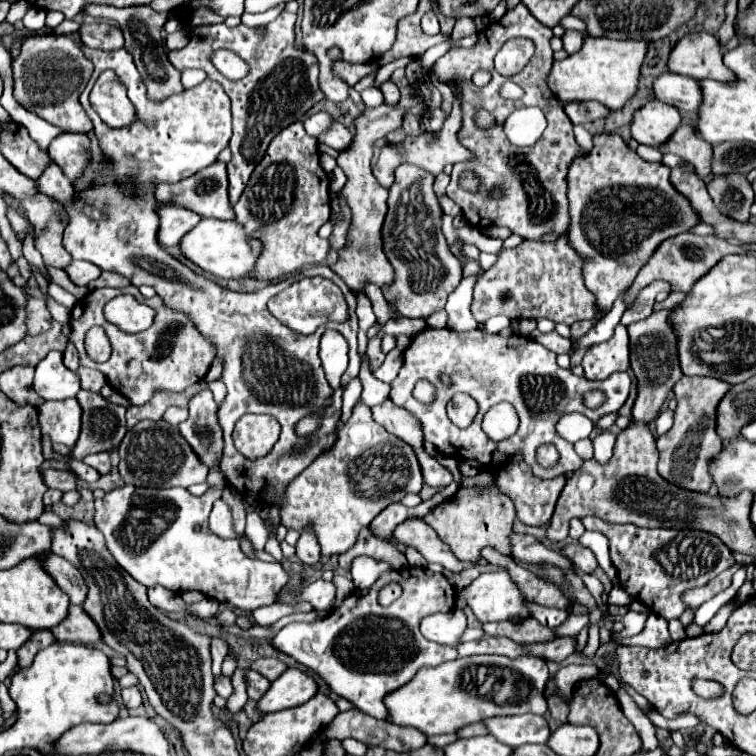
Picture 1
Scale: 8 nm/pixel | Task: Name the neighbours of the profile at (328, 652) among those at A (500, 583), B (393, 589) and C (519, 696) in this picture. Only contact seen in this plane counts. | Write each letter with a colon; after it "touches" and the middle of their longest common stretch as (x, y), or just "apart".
A: touches (455, 598)
B: touches (395, 599)
C: touches (410, 680)

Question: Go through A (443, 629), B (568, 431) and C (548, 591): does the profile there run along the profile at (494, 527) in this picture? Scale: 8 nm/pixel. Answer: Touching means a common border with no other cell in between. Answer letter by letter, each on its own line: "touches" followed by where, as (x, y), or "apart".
A: apart
B: apart
C: touches (494, 548)

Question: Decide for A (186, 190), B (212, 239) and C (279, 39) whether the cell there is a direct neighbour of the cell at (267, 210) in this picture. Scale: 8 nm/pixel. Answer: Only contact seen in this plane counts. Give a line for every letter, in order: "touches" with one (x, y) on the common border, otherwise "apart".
A: touches (233, 212)
B: touches (252, 237)
C: touches (263, 157)

